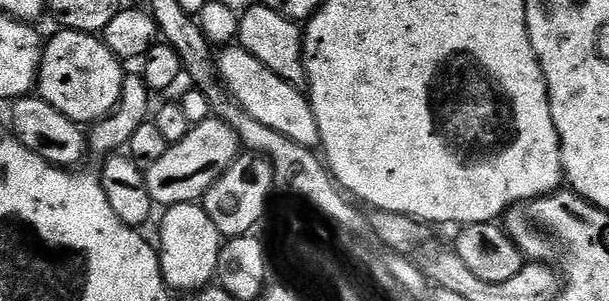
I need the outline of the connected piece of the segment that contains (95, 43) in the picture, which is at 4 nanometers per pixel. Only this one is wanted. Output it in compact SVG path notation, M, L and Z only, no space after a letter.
M66 28L57 32L61 33L55 34L50 41L48 38L41 50L41 66L37 72L36 92L44 101L51 103L51 107L55 107L55 111L63 111L63 115L67 115L67 119L77 122L82 127L100 123L104 117L109 116L122 104L127 76L126 66L121 58L116 57L106 47L100 36L92 33L80 33L74 29Z

